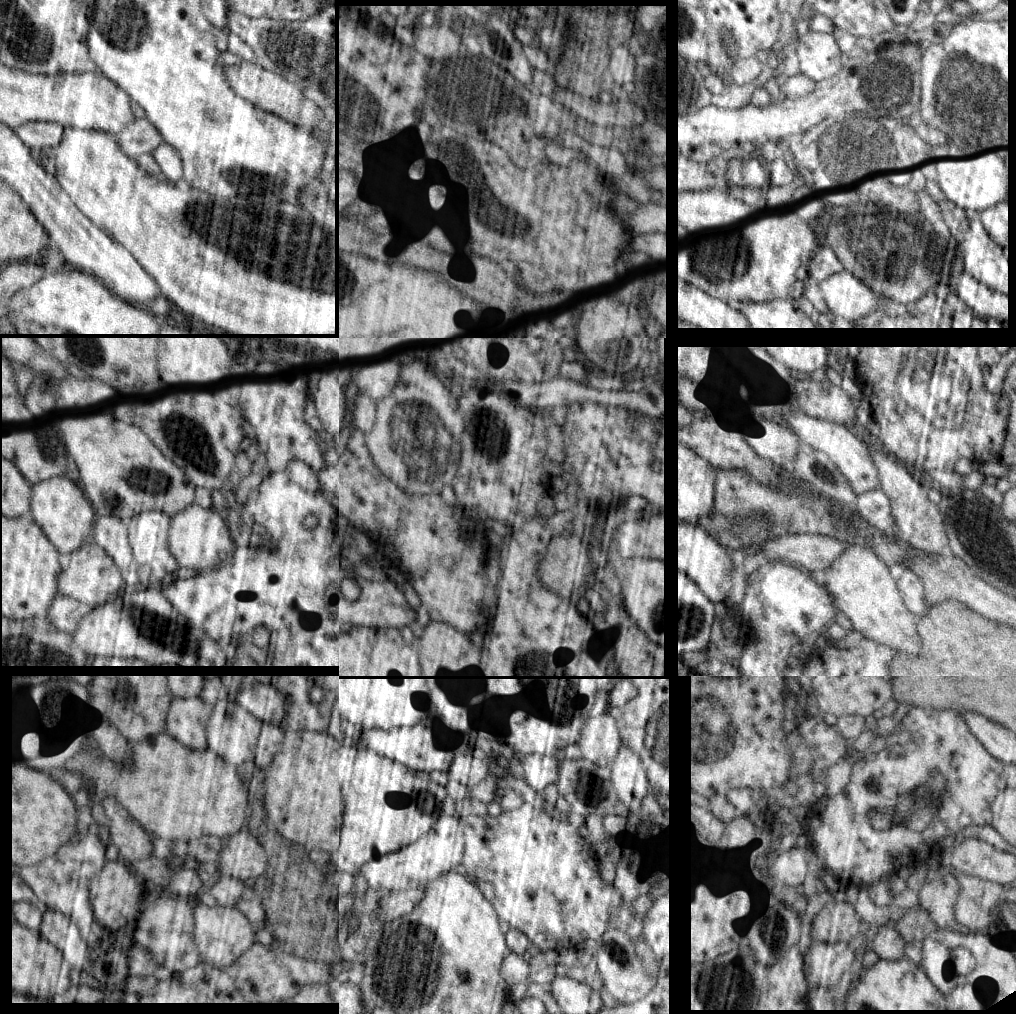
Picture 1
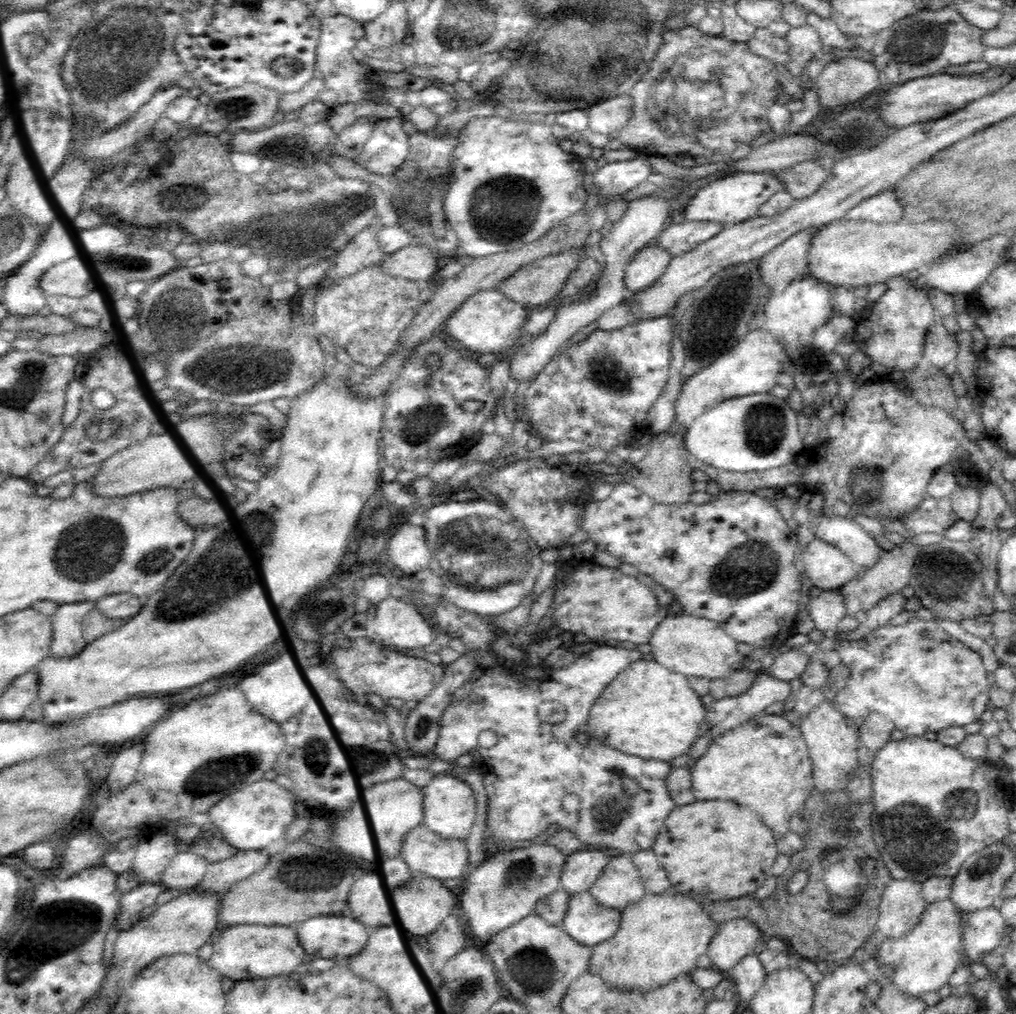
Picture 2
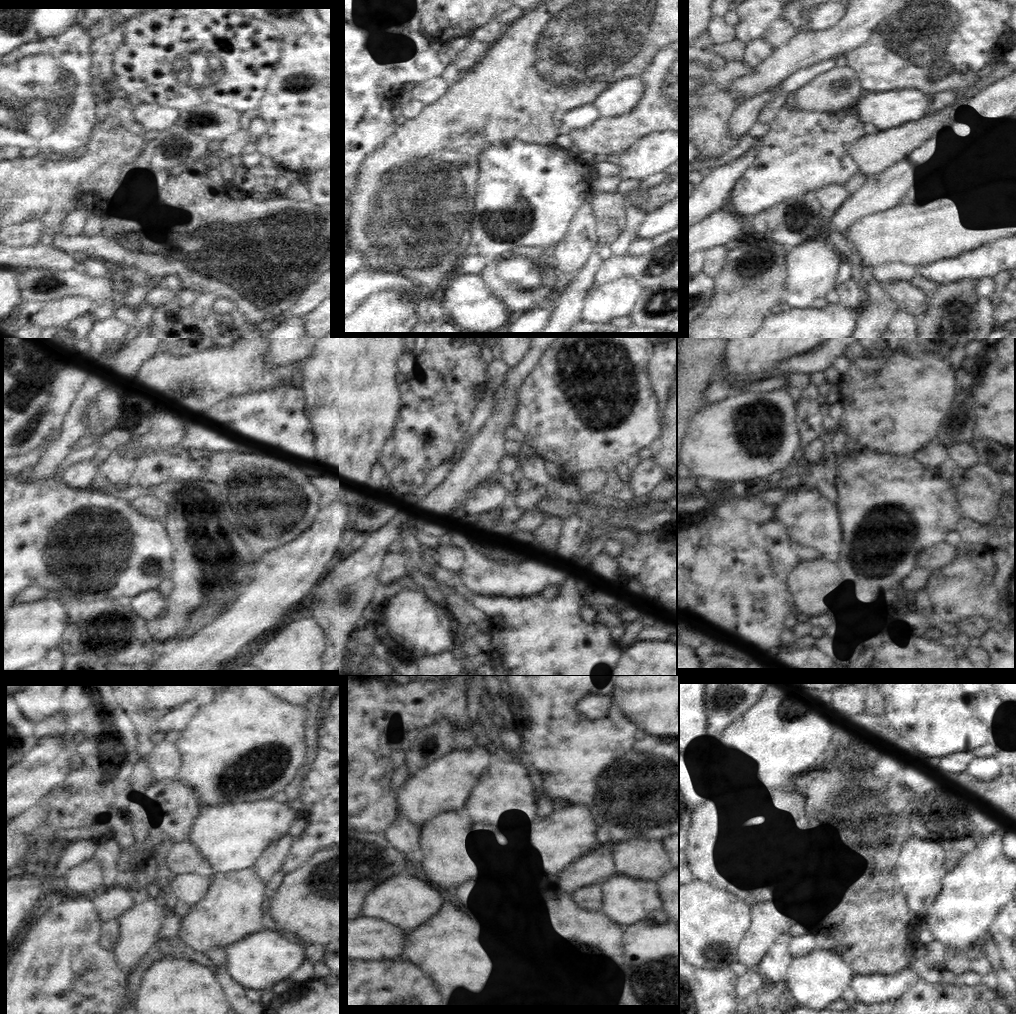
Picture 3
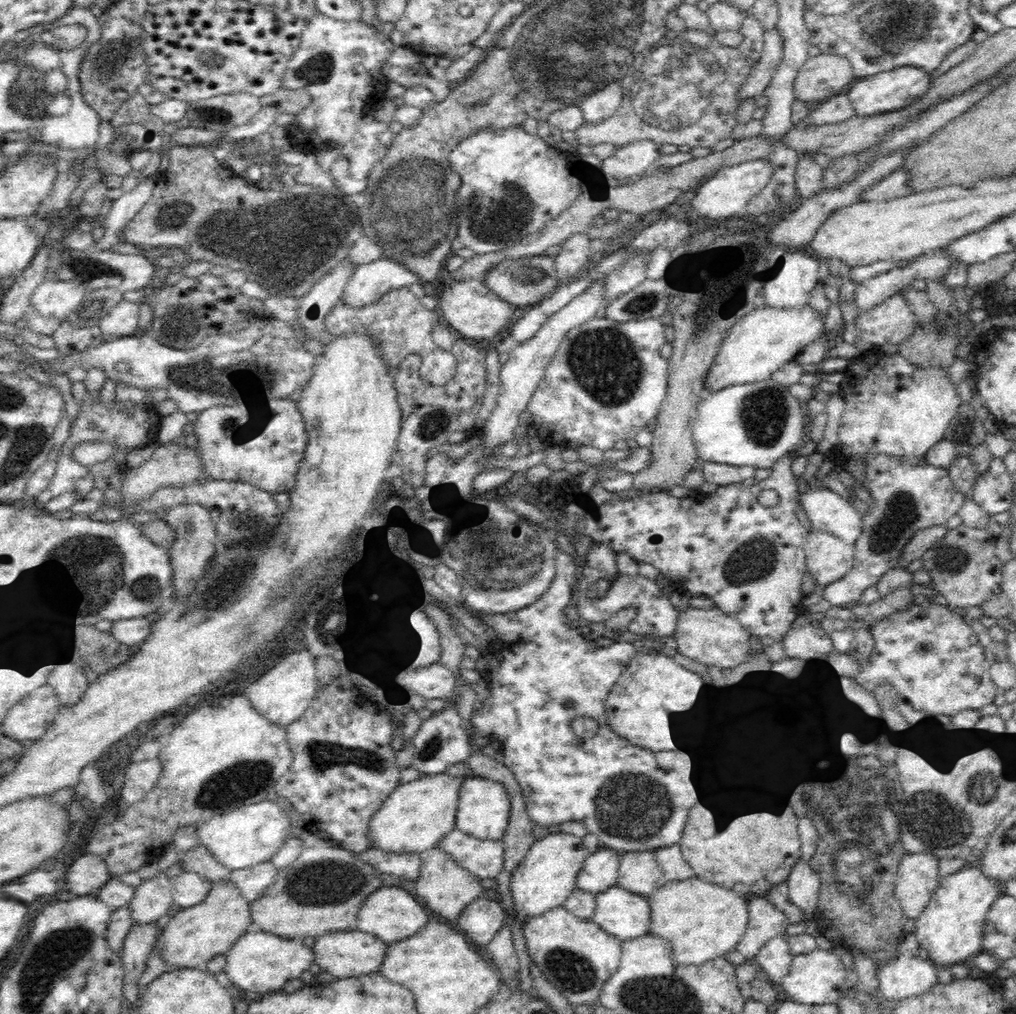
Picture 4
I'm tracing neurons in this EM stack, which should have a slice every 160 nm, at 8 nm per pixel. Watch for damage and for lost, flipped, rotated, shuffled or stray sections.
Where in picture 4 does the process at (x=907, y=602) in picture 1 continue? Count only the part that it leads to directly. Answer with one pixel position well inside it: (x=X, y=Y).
(x=895, y=186)

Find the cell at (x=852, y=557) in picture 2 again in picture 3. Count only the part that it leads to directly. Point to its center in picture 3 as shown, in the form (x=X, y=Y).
(x=810, y=519)

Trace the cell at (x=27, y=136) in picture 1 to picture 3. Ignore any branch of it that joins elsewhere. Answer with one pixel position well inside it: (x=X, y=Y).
(x=44, y=697)

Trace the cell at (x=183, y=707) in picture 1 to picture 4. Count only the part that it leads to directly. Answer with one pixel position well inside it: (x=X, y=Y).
(x=626, y=915)

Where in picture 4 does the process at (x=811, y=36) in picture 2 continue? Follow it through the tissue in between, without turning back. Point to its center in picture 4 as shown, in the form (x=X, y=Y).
(x=765, y=67)

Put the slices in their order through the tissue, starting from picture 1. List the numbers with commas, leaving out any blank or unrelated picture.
1, 2, 4, 3

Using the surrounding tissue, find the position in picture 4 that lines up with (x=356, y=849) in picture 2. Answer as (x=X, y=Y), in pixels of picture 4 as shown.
(x=359, y=861)

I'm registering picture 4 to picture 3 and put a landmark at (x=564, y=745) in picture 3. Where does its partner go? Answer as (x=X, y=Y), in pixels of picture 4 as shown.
(x=556, y=765)

